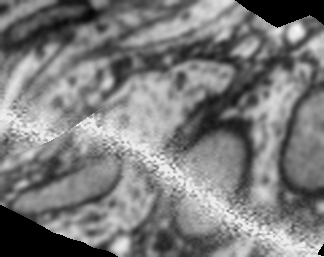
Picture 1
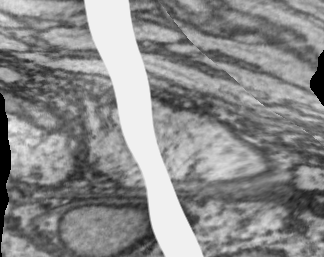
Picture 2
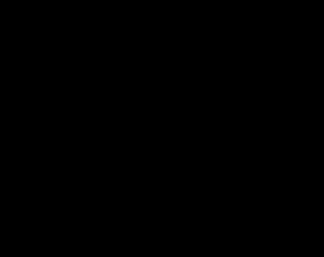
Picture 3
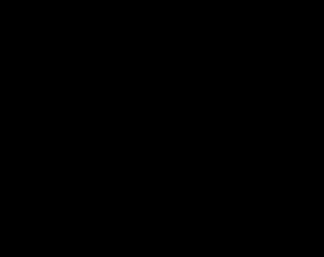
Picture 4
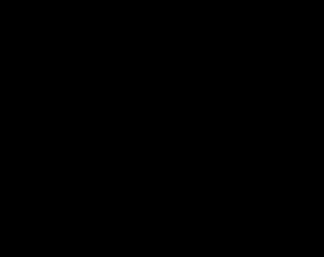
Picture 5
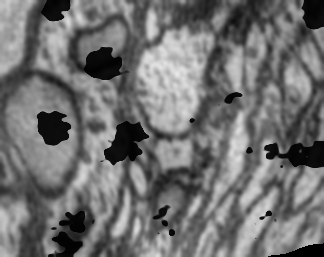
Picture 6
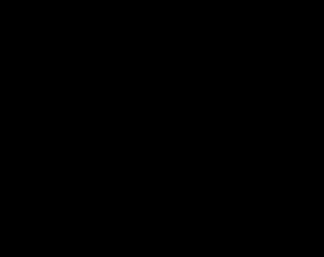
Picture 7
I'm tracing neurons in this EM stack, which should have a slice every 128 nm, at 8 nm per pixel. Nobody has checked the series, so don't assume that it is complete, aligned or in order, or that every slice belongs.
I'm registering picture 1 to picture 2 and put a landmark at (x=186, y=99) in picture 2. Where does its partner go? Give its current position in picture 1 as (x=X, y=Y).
(x=100, y=81)

